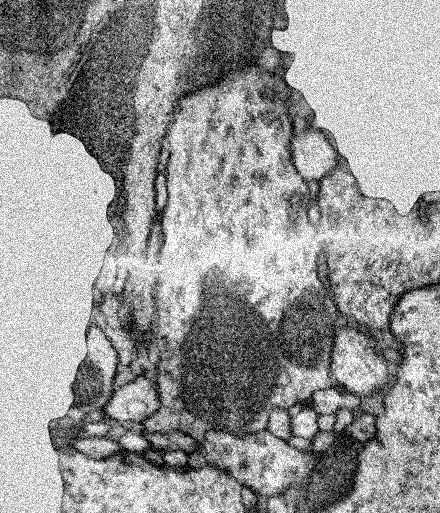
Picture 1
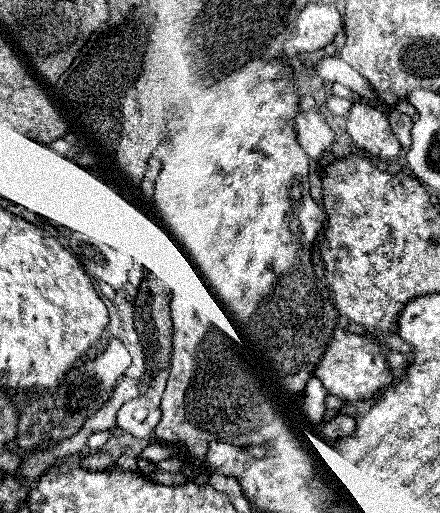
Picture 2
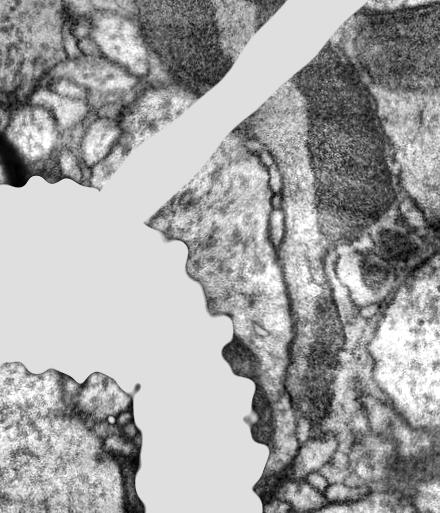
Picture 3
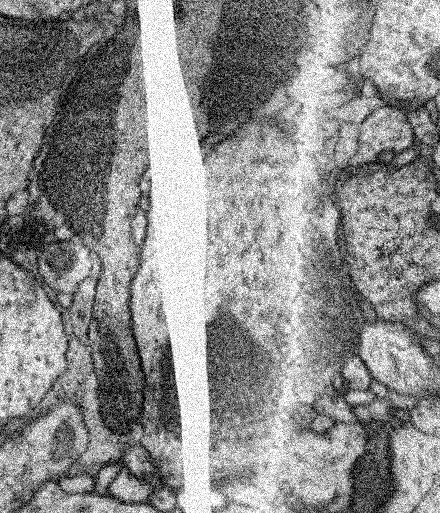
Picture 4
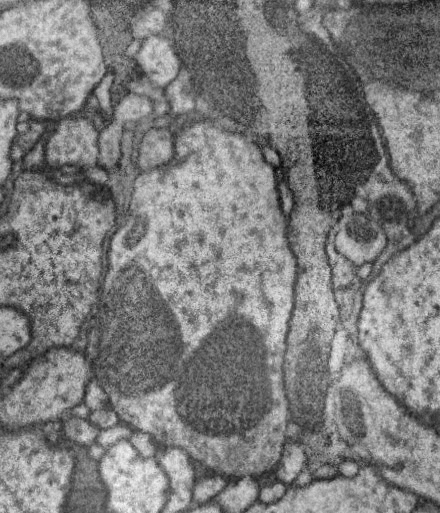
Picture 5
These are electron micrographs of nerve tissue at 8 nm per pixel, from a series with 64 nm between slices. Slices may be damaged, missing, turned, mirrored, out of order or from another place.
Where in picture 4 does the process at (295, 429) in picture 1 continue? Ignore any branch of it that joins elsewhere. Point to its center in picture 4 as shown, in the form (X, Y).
(338, 409)

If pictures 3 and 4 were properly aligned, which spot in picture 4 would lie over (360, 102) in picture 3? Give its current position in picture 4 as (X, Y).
(69, 100)

